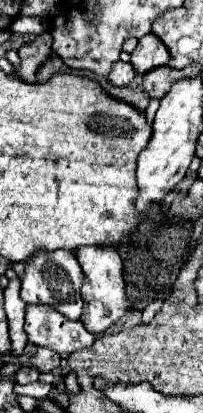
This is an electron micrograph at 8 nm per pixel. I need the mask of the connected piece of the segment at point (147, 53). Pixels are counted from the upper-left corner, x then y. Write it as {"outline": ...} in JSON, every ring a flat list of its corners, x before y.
{"outline":[[147,34,145,38,139,40,137,48,131,52,131,62,139,74,145,74,155,66,167,66,169,50,157,36]]}

